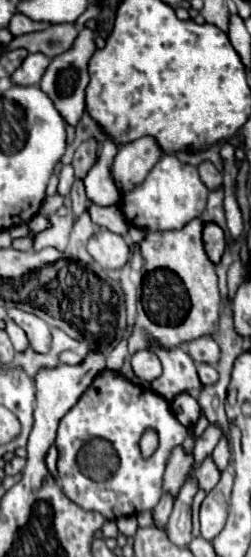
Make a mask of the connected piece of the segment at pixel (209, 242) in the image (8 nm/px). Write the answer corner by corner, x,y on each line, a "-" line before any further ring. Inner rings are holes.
207,223
203,229
203,241
205,241
205,251
213,263
221,261
221,255
225,253
227,241
223,235
223,229
215,223

